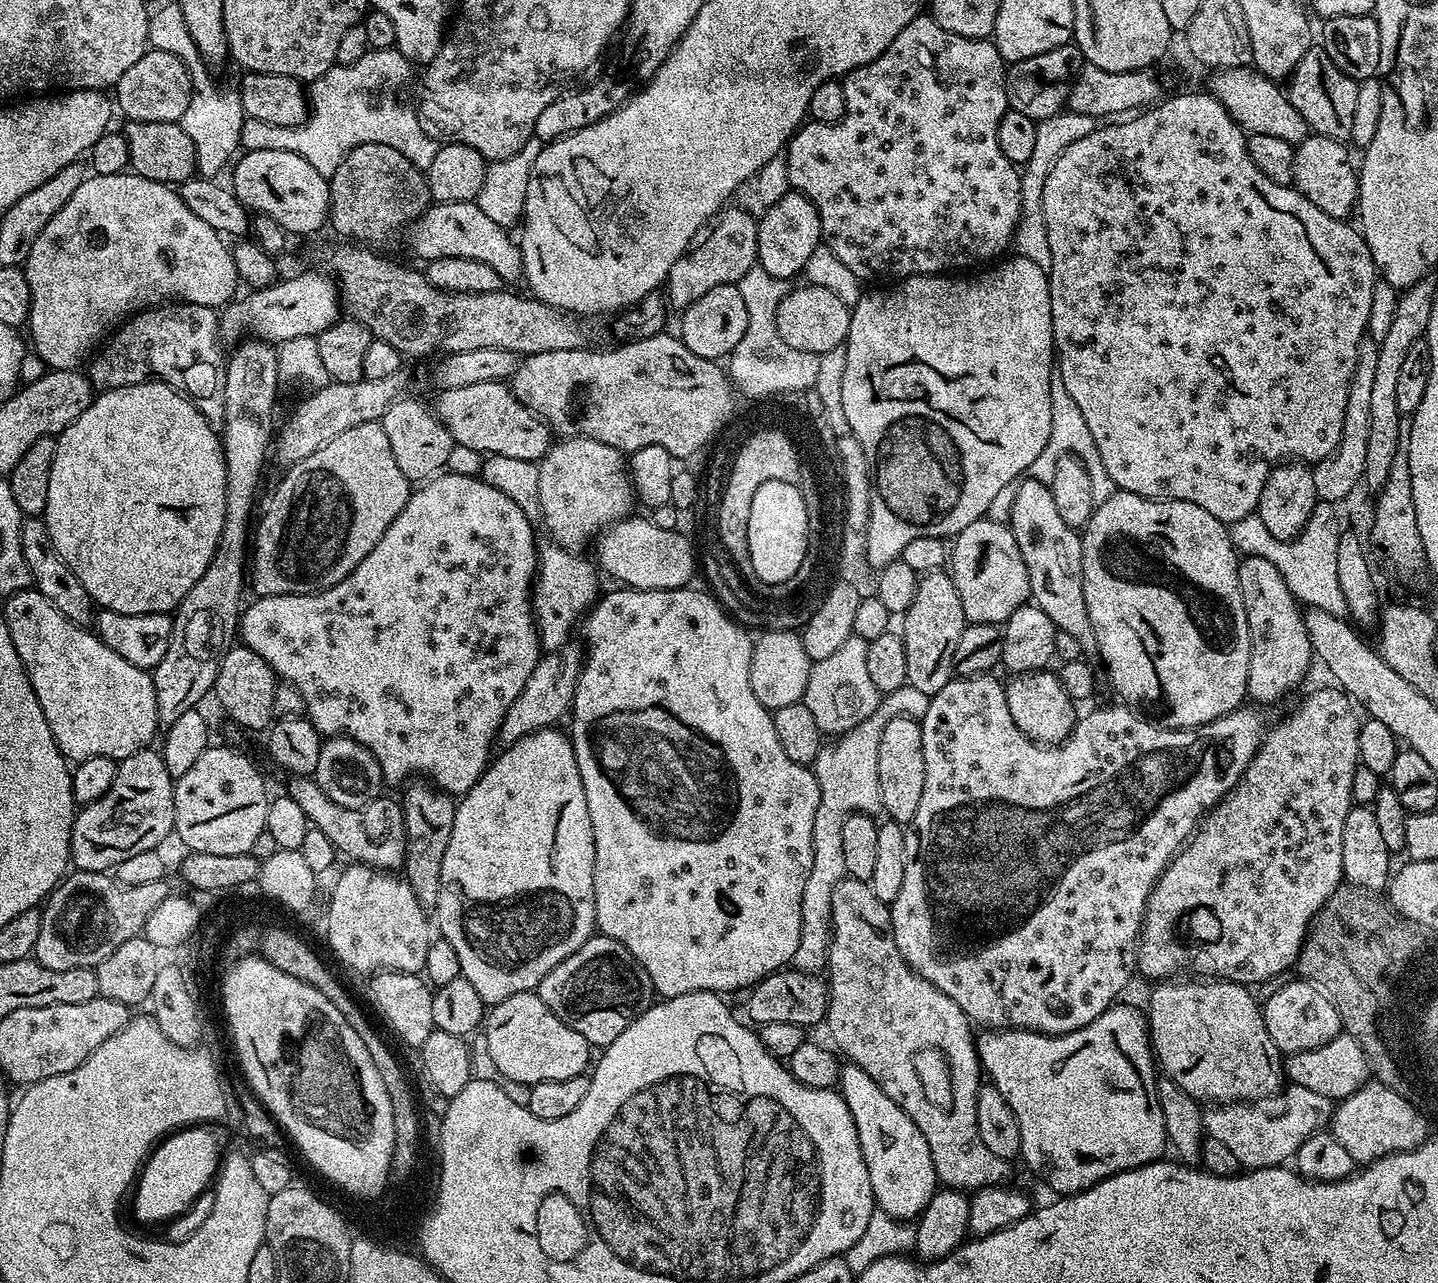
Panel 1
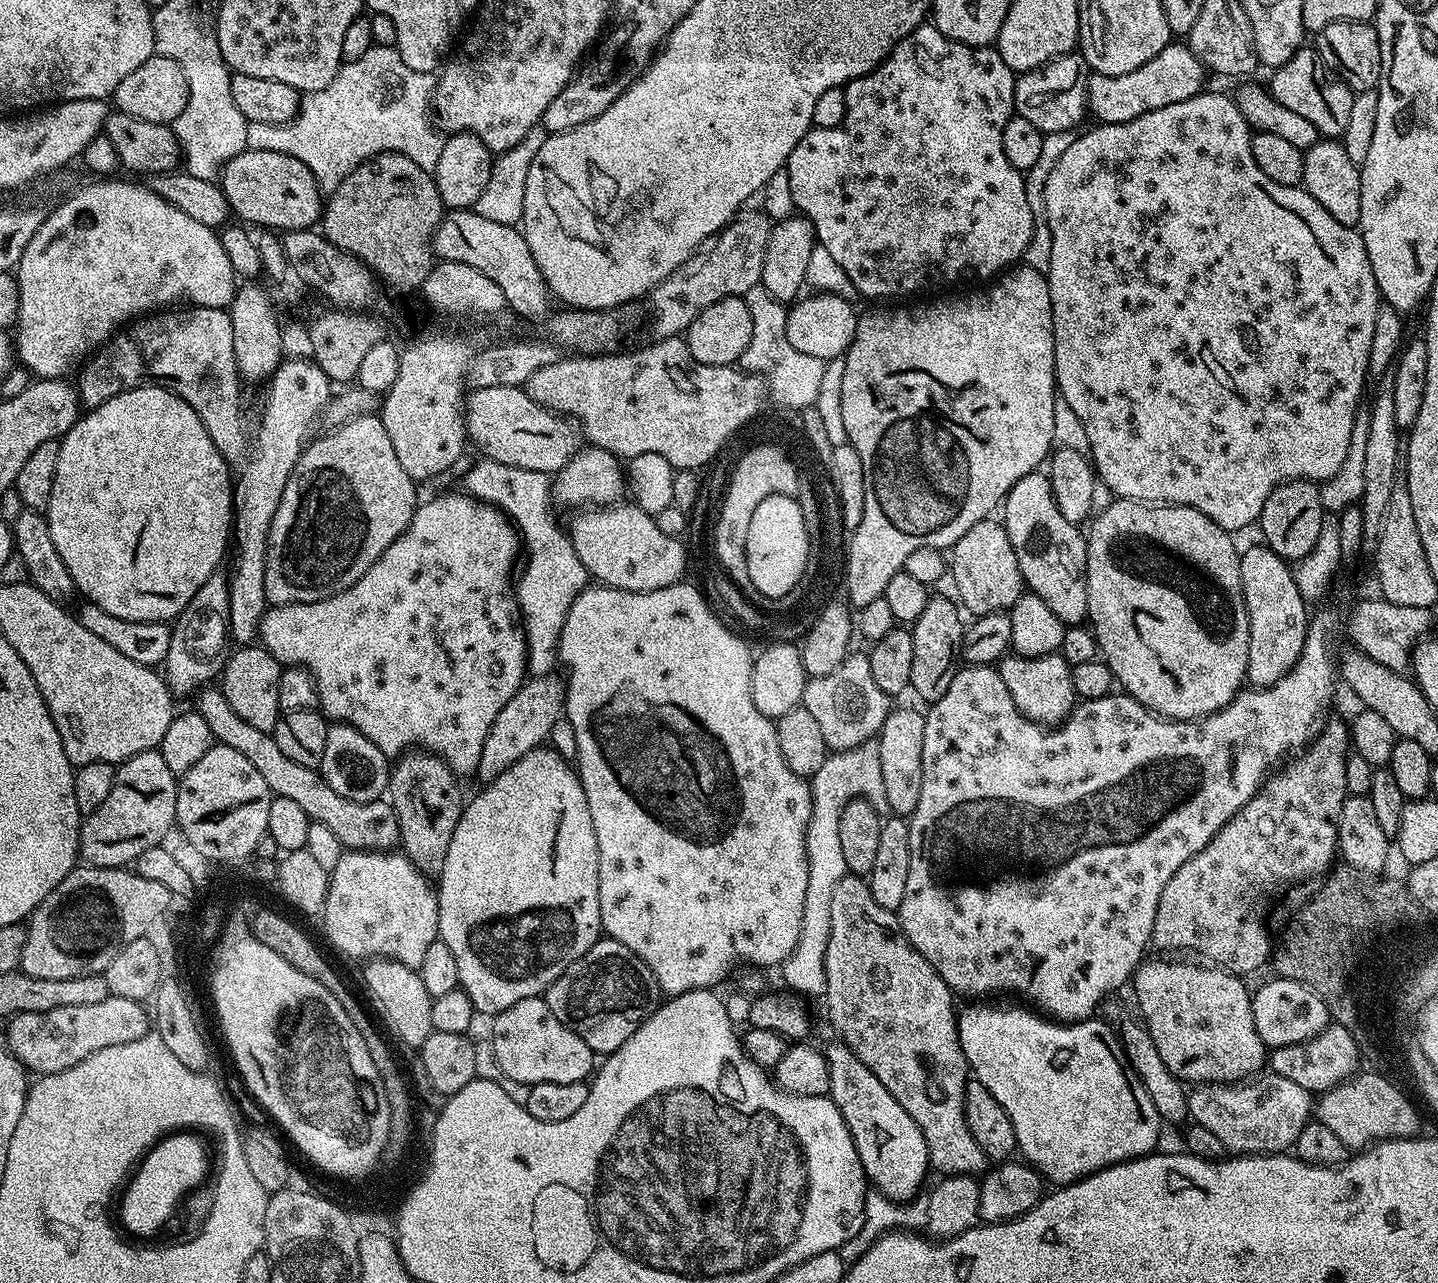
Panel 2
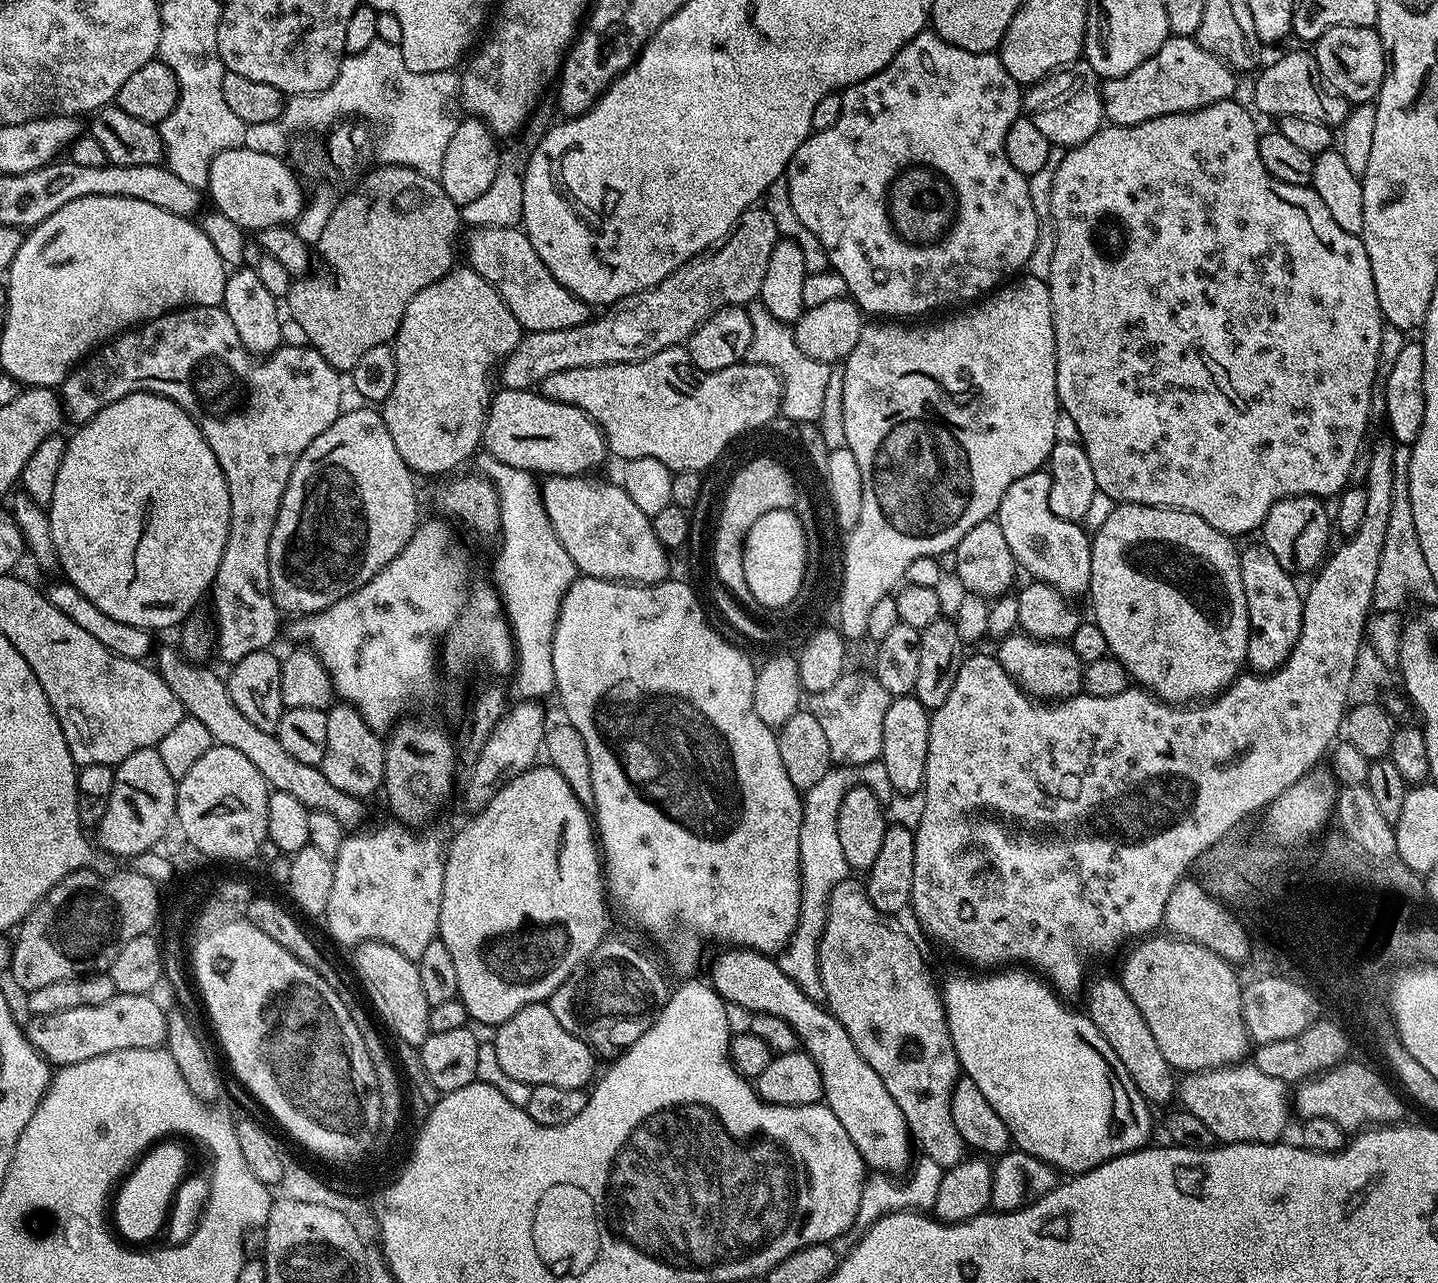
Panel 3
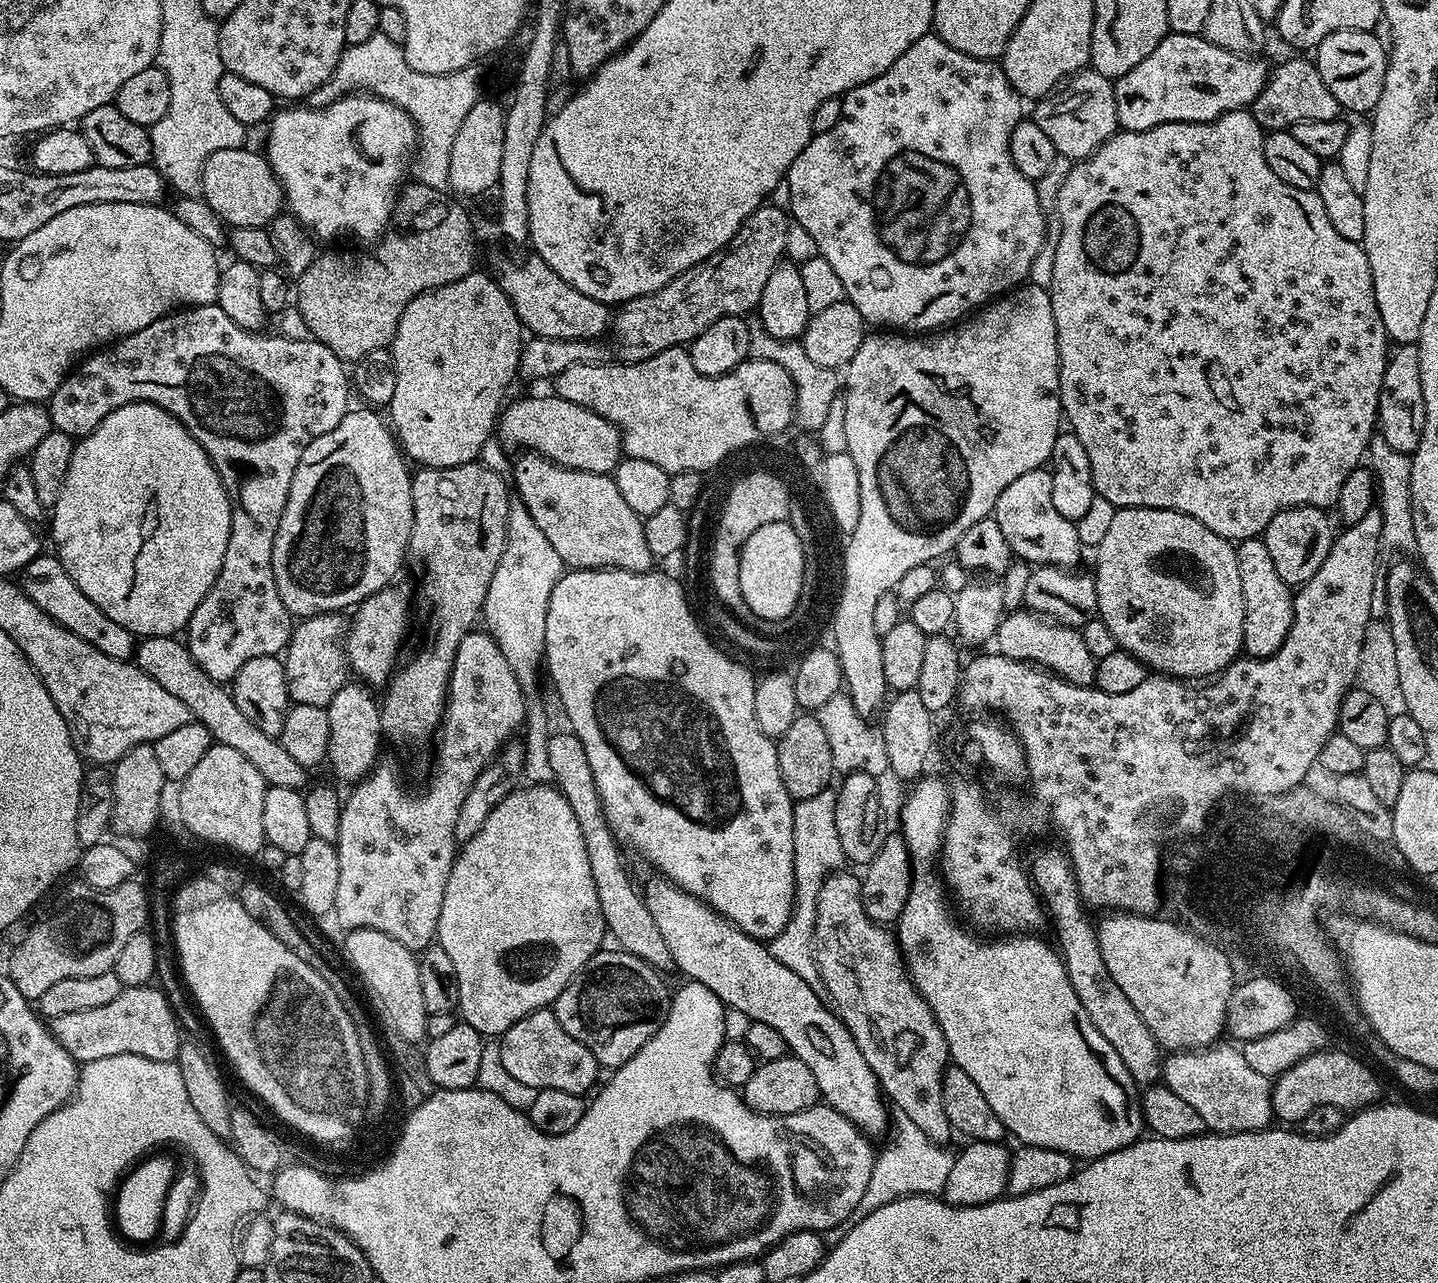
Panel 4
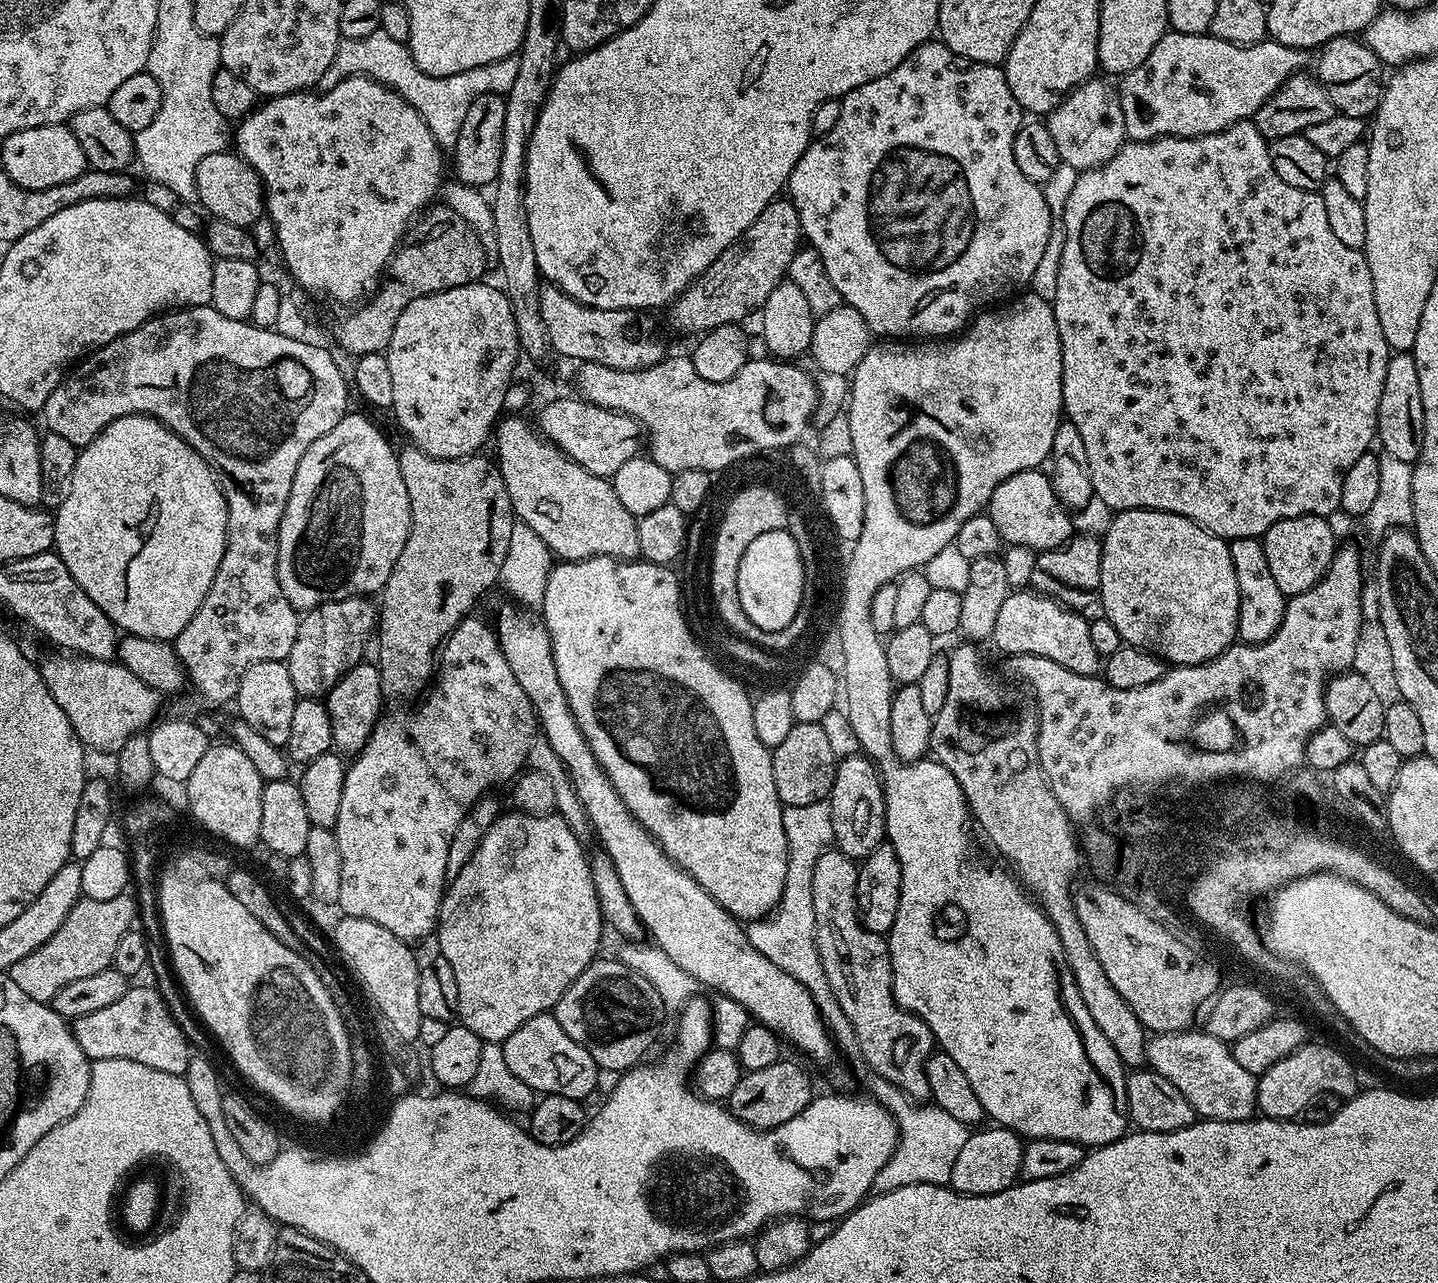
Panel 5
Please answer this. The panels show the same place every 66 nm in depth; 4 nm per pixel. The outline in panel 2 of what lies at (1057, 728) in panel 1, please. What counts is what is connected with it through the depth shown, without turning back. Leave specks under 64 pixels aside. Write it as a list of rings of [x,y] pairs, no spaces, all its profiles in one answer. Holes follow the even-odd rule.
[[[1008,654],[999,661],[998,671],[1002,682],[1006,682],[1006,690],[1010,690],[1010,698],[1014,698],[1014,706],[1018,706],[1022,715],[1030,718],[1035,724],[1059,726],[1071,716],[1073,708],[1078,703],[1072,670],[1063,654],[1051,656]]]

